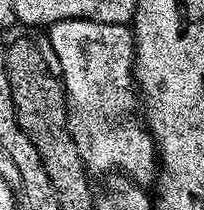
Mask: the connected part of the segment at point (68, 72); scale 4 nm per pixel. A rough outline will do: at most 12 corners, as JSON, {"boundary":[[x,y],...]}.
{"boundary":[[56,21],[67,128],[92,174],[137,185],[157,150],[127,25]]}

